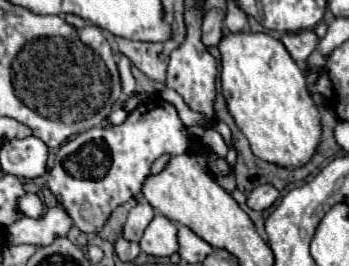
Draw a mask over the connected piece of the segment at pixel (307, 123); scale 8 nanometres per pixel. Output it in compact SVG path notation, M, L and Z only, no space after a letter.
M229 32L221 38L217 48L221 52L221 92L235 124L247 136L253 154L279 166L301 166L309 162L321 140L319 112L307 90L301 68L287 54L283 42L265 32Z

